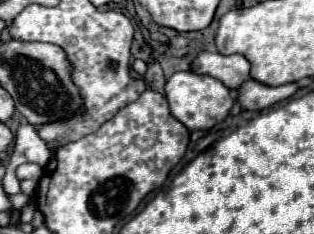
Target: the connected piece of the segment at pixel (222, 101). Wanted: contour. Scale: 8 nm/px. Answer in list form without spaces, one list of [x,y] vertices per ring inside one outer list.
[[[193,71],[173,73],[165,85],[165,97],[169,101],[171,115],[179,119],[189,131],[209,131],[211,127],[219,125],[235,103],[229,89],[219,79],[209,75],[195,75]]]

